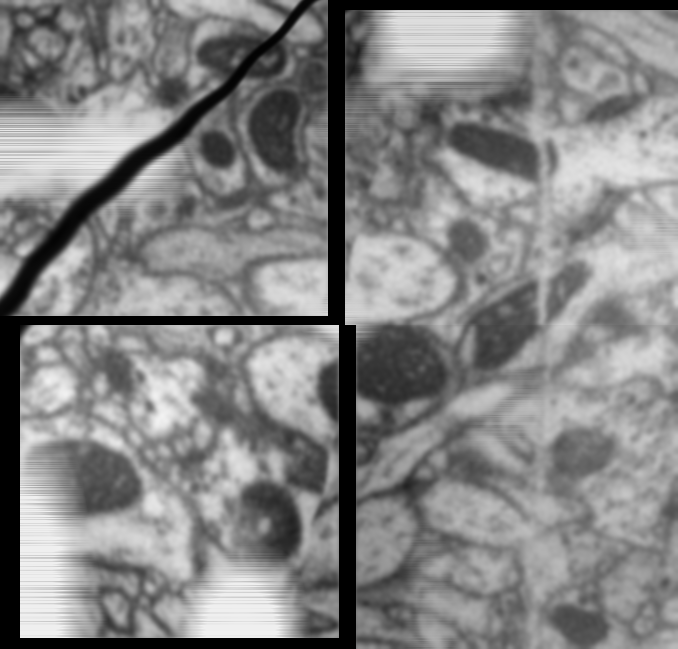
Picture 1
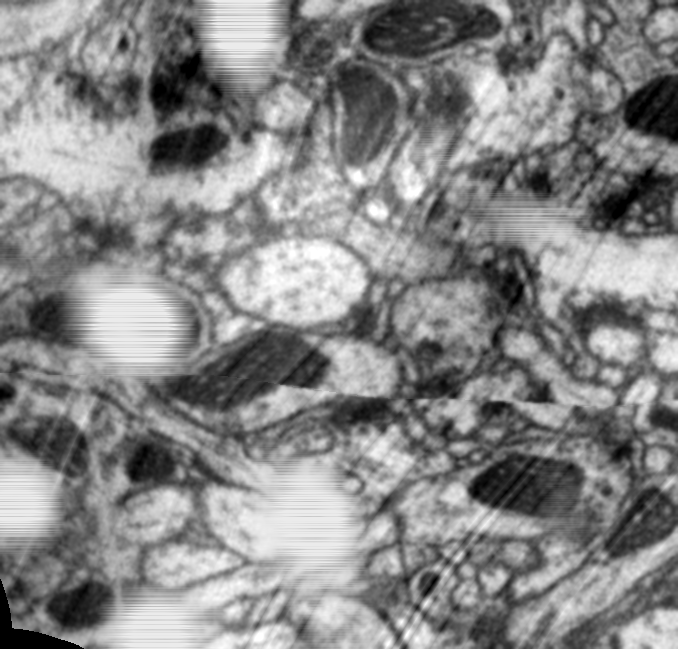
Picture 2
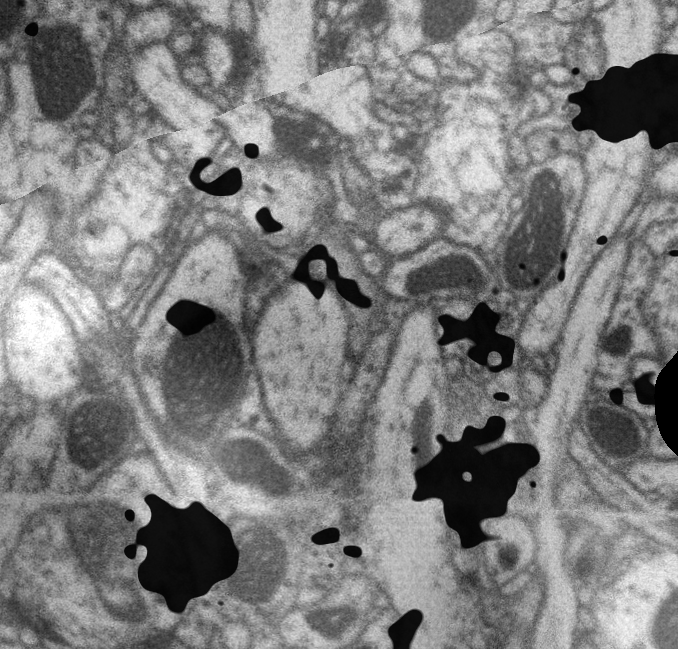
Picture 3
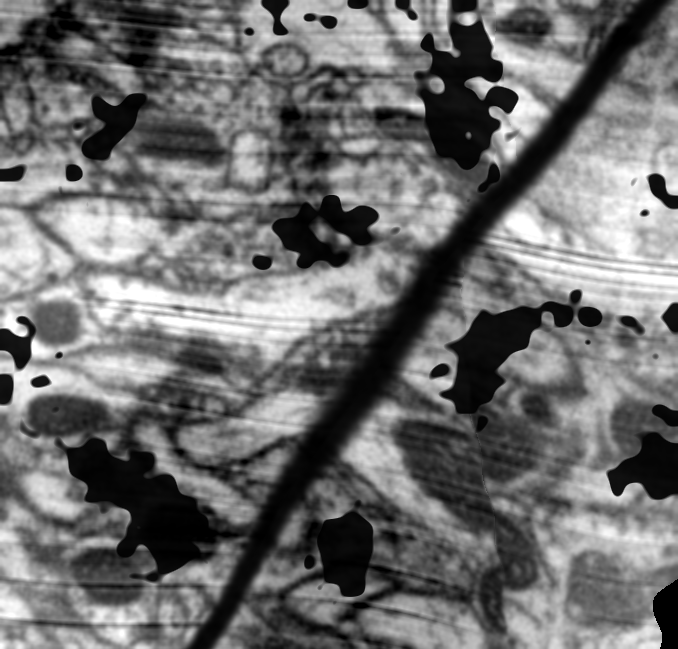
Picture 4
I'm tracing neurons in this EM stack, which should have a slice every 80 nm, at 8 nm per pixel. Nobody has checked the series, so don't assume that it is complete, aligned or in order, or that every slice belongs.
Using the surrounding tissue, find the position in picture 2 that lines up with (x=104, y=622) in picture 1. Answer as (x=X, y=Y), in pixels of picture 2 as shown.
(x=505, y=601)

